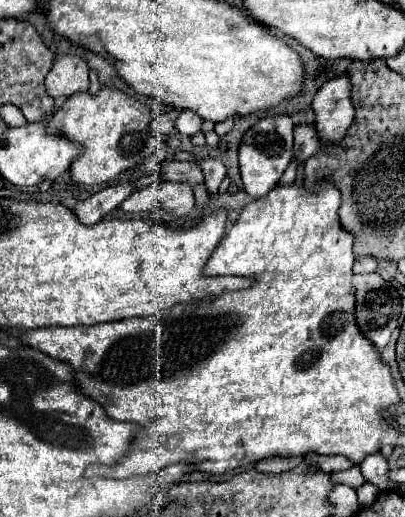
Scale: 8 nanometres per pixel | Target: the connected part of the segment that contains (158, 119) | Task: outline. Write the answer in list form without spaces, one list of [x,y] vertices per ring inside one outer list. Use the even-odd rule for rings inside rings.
[[[162,112],[154,117],[150,131],[154,134],[168,135],[174,130],[174,116],[173,113]]]

